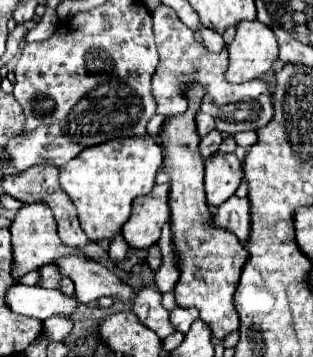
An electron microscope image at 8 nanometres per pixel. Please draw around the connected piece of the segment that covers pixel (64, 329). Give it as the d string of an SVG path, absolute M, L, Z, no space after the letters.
M50 317L43 321L43 335L48 341L64 341L70 335L72 319L70 317Z

